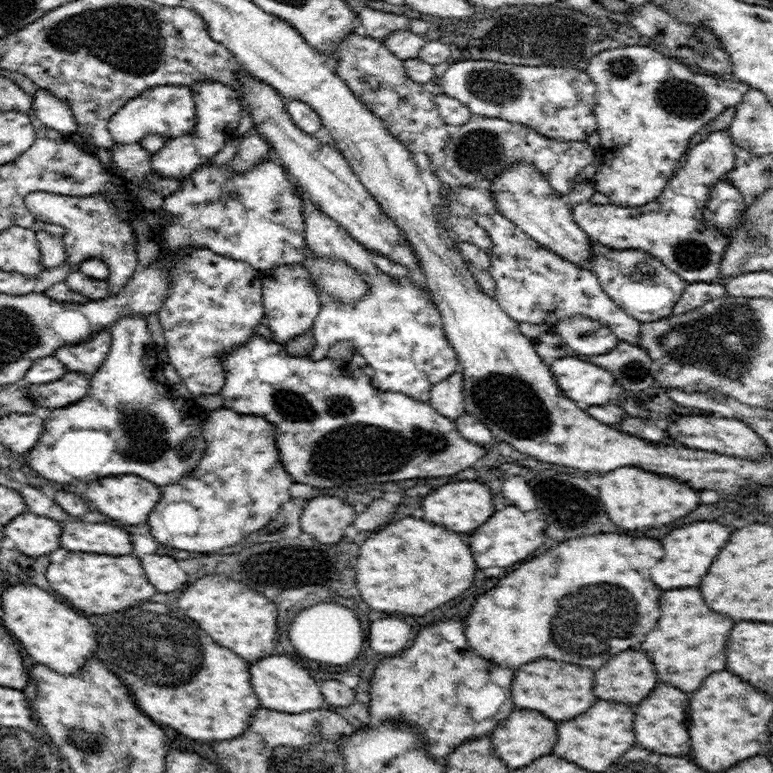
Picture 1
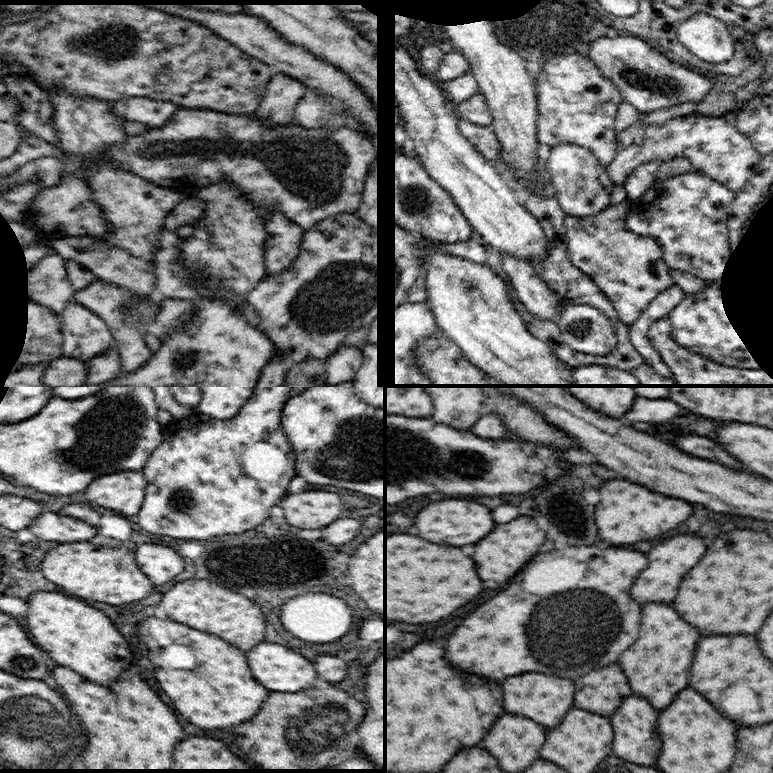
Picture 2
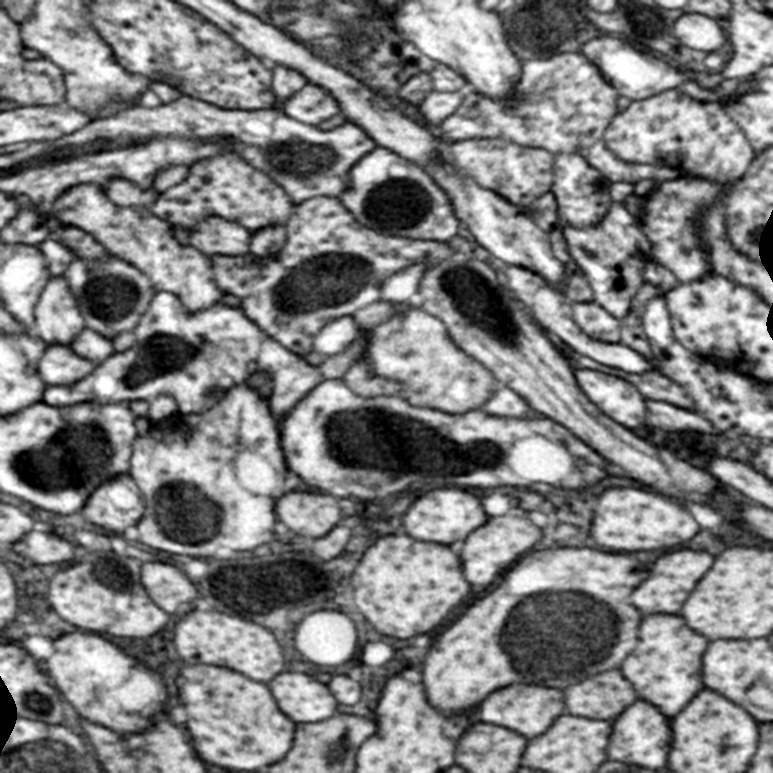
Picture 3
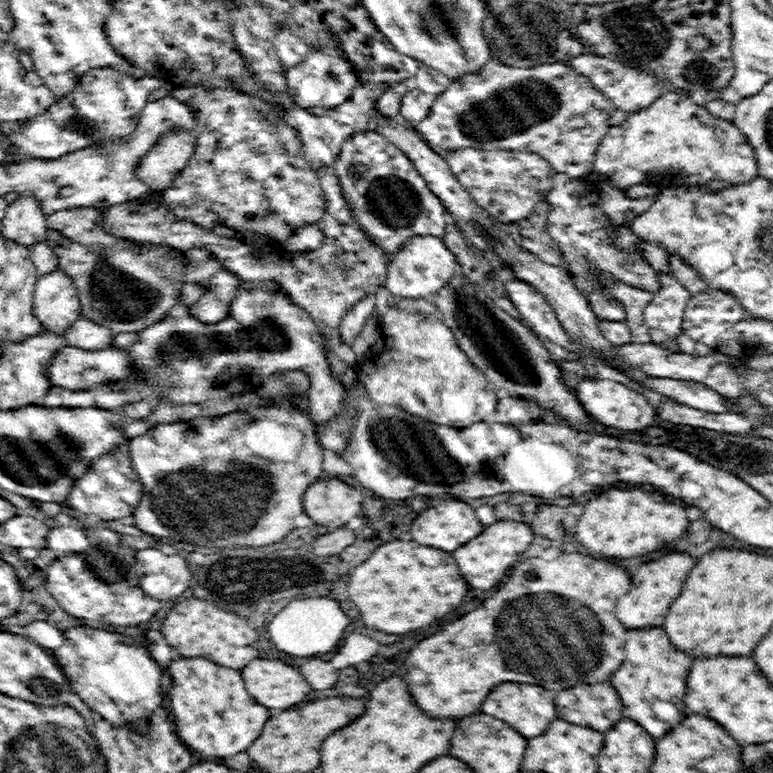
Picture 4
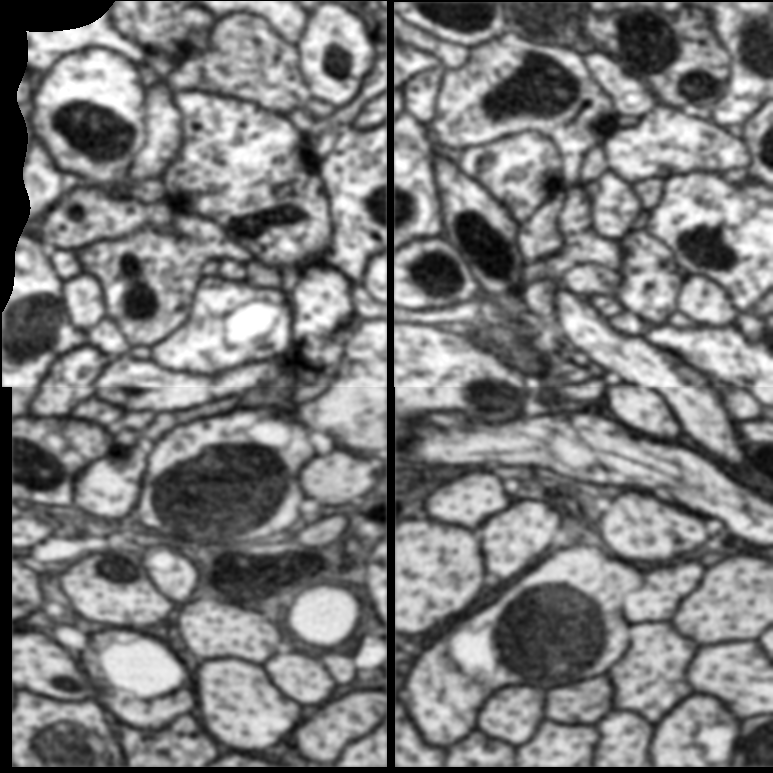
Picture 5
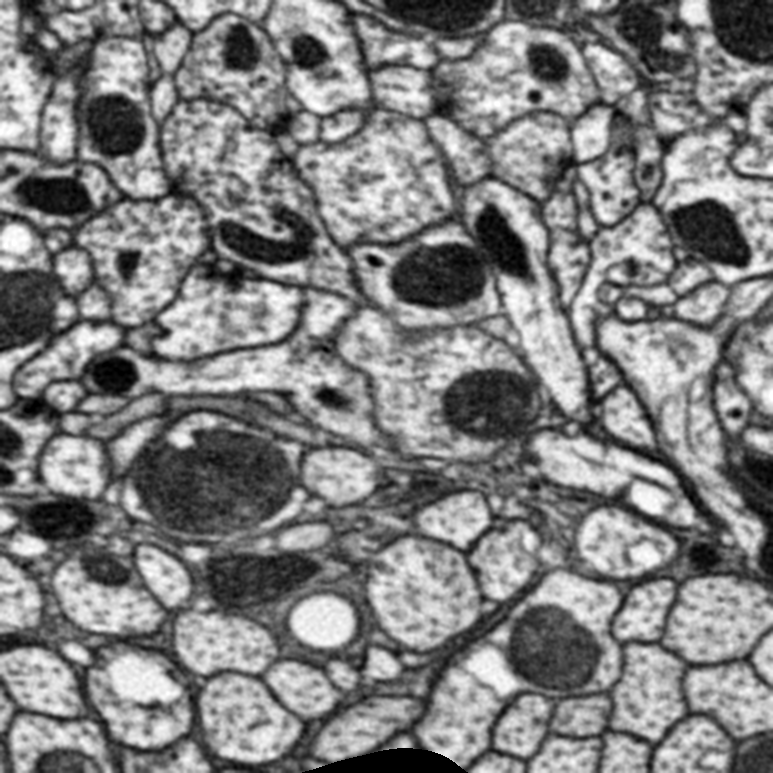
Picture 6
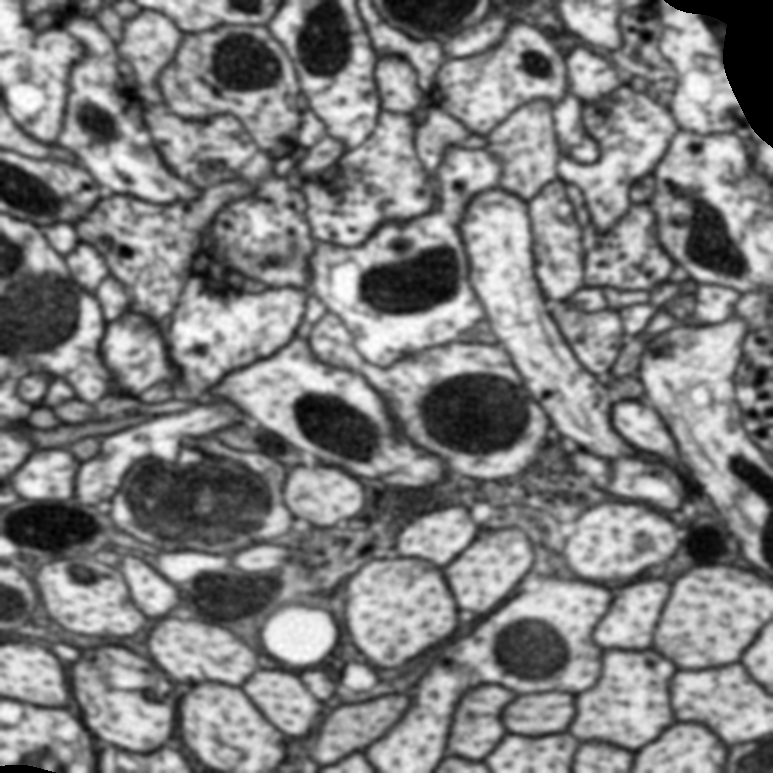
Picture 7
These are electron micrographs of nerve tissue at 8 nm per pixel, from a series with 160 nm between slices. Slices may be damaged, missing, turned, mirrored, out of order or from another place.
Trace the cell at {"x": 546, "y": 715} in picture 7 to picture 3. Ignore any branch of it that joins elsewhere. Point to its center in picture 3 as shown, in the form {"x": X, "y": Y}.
{"x": 609, "y": 695}

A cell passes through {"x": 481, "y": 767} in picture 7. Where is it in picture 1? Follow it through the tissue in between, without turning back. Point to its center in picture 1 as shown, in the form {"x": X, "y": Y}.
{"x": 523, "y": 736}

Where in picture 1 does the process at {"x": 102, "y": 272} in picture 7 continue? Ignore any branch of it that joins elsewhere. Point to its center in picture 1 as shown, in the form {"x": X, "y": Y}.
{"x": 88, "y": 358}

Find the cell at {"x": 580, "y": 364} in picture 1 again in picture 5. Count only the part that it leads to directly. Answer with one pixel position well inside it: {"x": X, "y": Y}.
{"x": 636, "y": 404}

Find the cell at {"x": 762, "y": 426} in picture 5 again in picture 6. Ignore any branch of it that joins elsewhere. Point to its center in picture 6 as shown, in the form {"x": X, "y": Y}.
{"x": 769, "y": 440}

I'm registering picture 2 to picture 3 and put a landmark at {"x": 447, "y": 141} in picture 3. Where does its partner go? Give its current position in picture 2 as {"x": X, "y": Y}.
{"x": 456, "y": 130}

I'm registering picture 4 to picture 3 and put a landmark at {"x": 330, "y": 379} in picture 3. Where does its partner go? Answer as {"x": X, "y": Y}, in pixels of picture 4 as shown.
{"x": 362, "y": 376}

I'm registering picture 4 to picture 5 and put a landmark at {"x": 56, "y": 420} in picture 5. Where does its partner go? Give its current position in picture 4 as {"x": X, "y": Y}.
{"x": 31, "y": 408}

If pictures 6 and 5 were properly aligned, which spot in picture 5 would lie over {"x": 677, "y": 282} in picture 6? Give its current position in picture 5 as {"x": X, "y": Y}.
{"x": 675, "y": 299}

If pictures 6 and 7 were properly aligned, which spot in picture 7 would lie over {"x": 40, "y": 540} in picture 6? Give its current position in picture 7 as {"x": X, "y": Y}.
{"x": 23, "y": 541}

